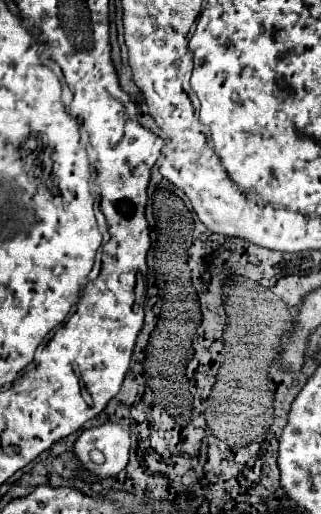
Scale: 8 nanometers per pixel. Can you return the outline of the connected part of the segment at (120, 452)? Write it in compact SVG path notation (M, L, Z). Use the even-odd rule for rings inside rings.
M105 423L105 425L83 431L79 435L79 439L75 441L73 453L81 461L83 469L105 479L105 477L115 477L119 471L125 469L129 445L131 445L129 431L125 431L117 423ZM93 449L97 449L105 455L105 461L101 465L97 465L89 459L89 453Z

